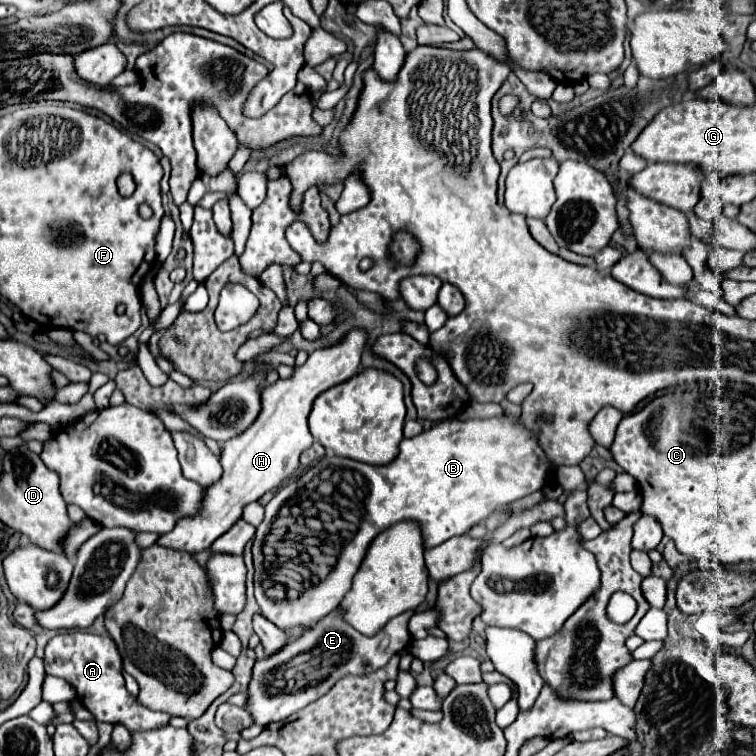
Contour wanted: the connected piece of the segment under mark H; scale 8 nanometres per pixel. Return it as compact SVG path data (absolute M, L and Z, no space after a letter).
M350 330L340 344L312 352L304 366L294 368L292 378L266 386L262 392L262 412L256 418L256 424L252 424L244 436L236 436L236 440L222 444L220 464L224 474L216 484L212 484L212 488L206 488L204 512L200 512L200 516L180 520L180 524L176 524L172 532L160 536L156 544L172 550L188 550L192 554L210 548L216 538L228 532L242 518L246 504L262 498L266 492L280 486L280 482L286 480L292 472L296 472L300 466L300 454L314 442L308 430L308 414L314 400L318 394L336 384L342 384L360 370L364 342L364 330Z

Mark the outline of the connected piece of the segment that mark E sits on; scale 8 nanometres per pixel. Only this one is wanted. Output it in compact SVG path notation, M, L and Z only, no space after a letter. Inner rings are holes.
M336 608L320 622L316 622L308 632L300 638L292 640L280 656L272 656L272 660L258 660L254 666L254 676L248 686L250 700L248 712L254 716L254 722L260 726L280 722L290 714L302 710L312 704L320 696L324 696L340 678L356 672L374 672L388 664L388 660L410 644L408 620L414 612L408 610L396 618L392 618L380 632L374 636L364 636L354 630L346 620L344 612Z

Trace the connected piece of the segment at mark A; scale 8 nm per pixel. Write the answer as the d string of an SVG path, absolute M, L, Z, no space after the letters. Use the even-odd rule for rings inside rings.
M68 632L54 636L46 644L44 668L46 674L70 682L78 692L78 700L92 712L92 716L98 722L122 724L128 728L128 732L146 732L146 730L162 728L170 722L170 716L166 712L148 710L138 702L136 696L132 696L126 690L122 678L120 654L116 652L116 644L112 642L110 636L96 636L88 632Z

